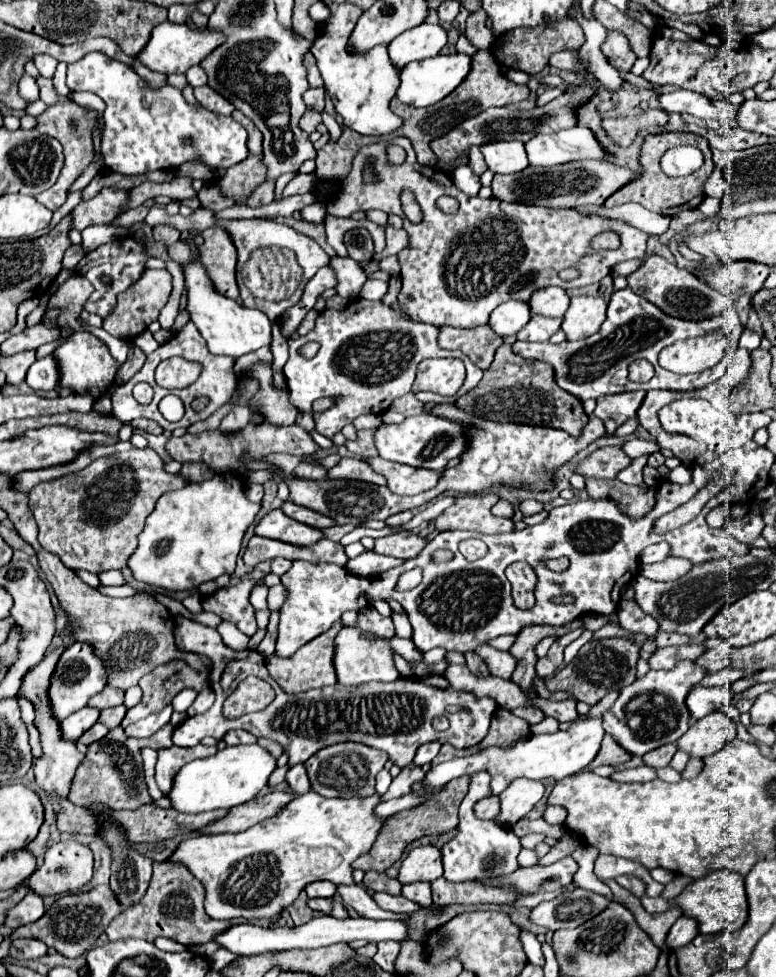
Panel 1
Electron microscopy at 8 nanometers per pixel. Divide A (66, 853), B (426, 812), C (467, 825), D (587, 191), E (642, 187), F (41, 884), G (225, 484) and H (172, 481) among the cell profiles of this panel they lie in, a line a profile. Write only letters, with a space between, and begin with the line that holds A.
A F
B
C
D
E
G
H

